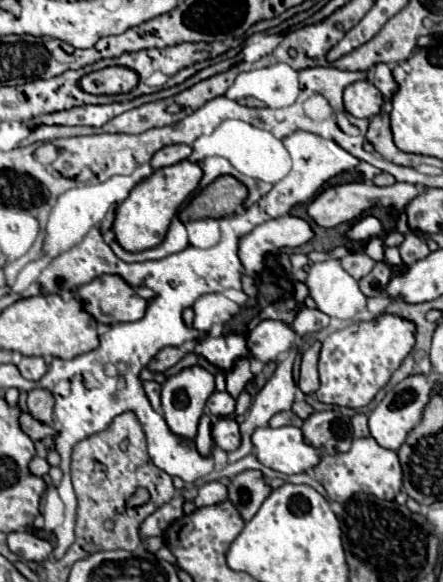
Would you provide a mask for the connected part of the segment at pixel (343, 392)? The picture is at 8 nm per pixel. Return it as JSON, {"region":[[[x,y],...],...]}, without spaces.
{"region":[[[383,313],[371,321],[349,323],[347,327],[329,333],[323,341],[319,357],[321,385],[315,391],[321,403],[341,407],[365,407],[381,387],[389,381],[393,371],[403,363],[415,347],[415,323],[405,317]]]}

